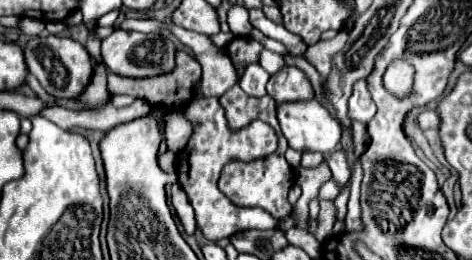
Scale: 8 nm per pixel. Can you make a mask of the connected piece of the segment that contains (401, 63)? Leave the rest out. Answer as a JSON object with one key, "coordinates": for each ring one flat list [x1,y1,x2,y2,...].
{"coordinates":[[394,59,384,73,384,87,400,99,404,99,406,95,412,93,412,83,408,85,408,81,406,81,408,67,410,67,410,63,406,59]]}

